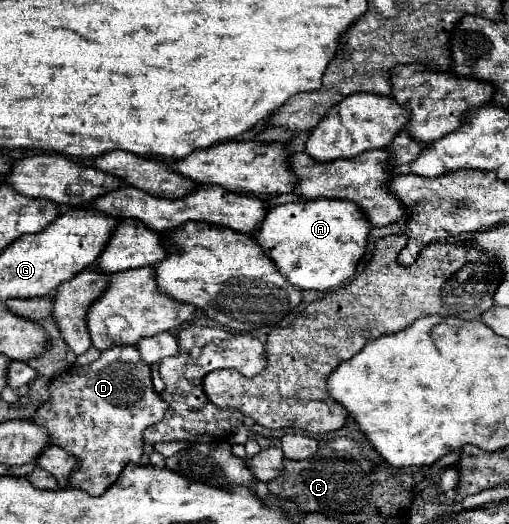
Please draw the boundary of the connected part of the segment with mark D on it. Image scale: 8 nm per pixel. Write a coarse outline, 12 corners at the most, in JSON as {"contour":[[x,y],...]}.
{"contour":[[134,346],[50,382],[34,422],[100,496],[168,404]]}

